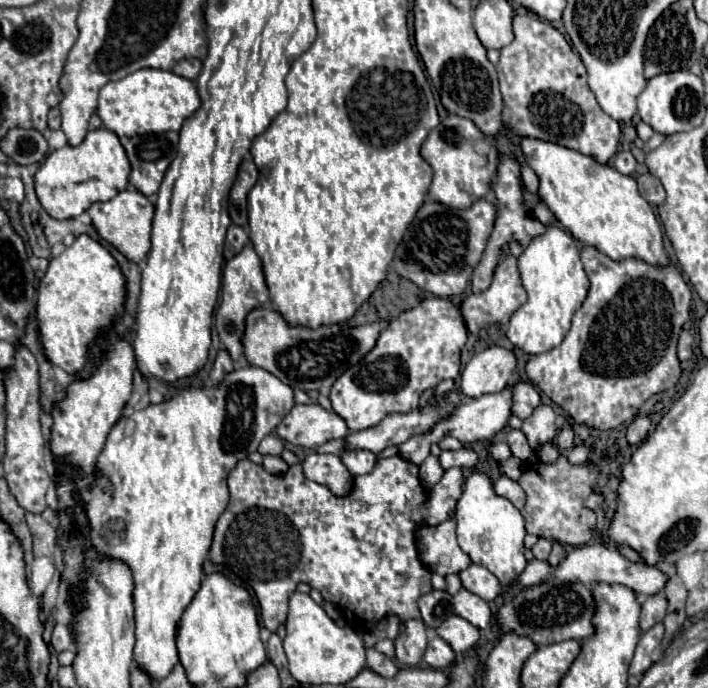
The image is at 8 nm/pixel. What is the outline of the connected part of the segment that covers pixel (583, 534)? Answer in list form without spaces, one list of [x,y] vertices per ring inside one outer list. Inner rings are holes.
[[[560,455],[552,463],[528,463],[528,469],[518,479],[518,485],[526,493],[526,503],[522,507],[522,517],[526,521],[526,531],[530,535],[542,537],[532,547],[532,553],[538,561],[546,561],[552,549],[550,541],[558,541],[562,545],[578,547],[586,545],[592,539],[592,533],[596,529],[596,511],[588,509],[584,501],[594,491],[598,483],[598,467],[588,461],[582,465],[572,465],[566,455]]]

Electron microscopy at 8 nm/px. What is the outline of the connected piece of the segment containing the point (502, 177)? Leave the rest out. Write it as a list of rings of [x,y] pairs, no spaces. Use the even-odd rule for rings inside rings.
[[[502,157],[500,159],[500,165],[498,165],[498,173],[496,173],[496,179],[494,179],[494,193],[496,193],[496,207],[498,207],[498,223],[488,239],[488,245],[486,245],[486,251],[484,251],[484,257],[482,261],[476,265],[474,273],[472,273],[472,293],[478,293],[478,291],[484,291],[486,287],[490,287],[490,279],[492,279],[492,273],[496,269],[496,263],[499,263],[501,255],[501,248],[504,243],[516,239],[520,241],[524,247],[538,235],[542,235],[546,231],[546,227],[534,219],[534,217],[528,217],[528,213],[524,211],[522,207],[522,185],[520,185],[520,165],[516,159],[510,159],[510,157]]]

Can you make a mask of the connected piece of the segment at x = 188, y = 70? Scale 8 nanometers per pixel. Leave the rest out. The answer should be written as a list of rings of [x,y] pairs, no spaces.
[[[184,59],[184,61],[178,61],[172,71],[176,75],[180,75],[180,77],[186,77],[186,79],[194,81],[200,75],[200,71],[202,71],[202,61],[200,59]]]

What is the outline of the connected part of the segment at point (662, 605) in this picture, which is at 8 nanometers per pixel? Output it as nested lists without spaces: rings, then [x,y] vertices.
[[[652,595],[646,599],[646,603],[642,605],[642,613],[640,613],[640,631],[646,633],[650,627],[654,627],[656,623],[660,623],[666,615],[666,599],[664,595]]]

